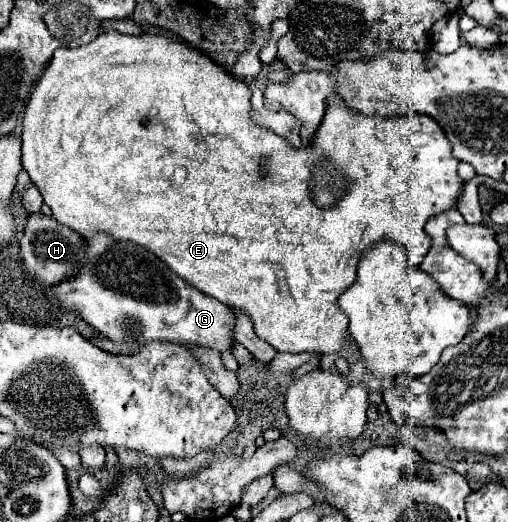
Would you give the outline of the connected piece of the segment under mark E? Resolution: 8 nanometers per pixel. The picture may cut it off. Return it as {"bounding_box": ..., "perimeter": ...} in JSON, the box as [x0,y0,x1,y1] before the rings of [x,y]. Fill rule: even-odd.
{"bounding_box":[22,29,464,353],"perimeter":[[[108,29],[88,45],[76,49],[60,47],[54,51],[50,65],[46,67],[26,103],[26,127],[22,129],[22,165],[28,171],[32,183],[38,185],[44,203],[52,209],[56,221],[72,227],[84,237],[104,231],[114,239],[134,241],[142,247],[148,247],[172,271],[176,271],[190,285],[198,287],[202,293],[234,309],[242,309],[254,323],[256,335],[268,341],[276,351],[336,353],[344,345],[352,345],[352,337],[346,329],[346,315],[338,307],[338,297],[354,283],[356,265],[362,251],[370,249],[378,241],[392,241],[406,249],[408,269],[418,269],[424,255],[430,251],[430,237],[424,231],[426,221],[442,211],[454,209],[460,201],[460,189],[464,189],[464,181],[458,175],[458,159],[452,157],[452,145],[440,125],[428,115],[372,117],[362,115],[340,101],[326,109],[326,115],[308,147],[292,147],[286,139],[266,127],[260,127],[252,119],[250,95],[252,91],[246,83],[230,77],[226,69],[212,63],[204,53],[188,47],[182,41],[170,41],[168,37],[148,33],[124,35]]]}

